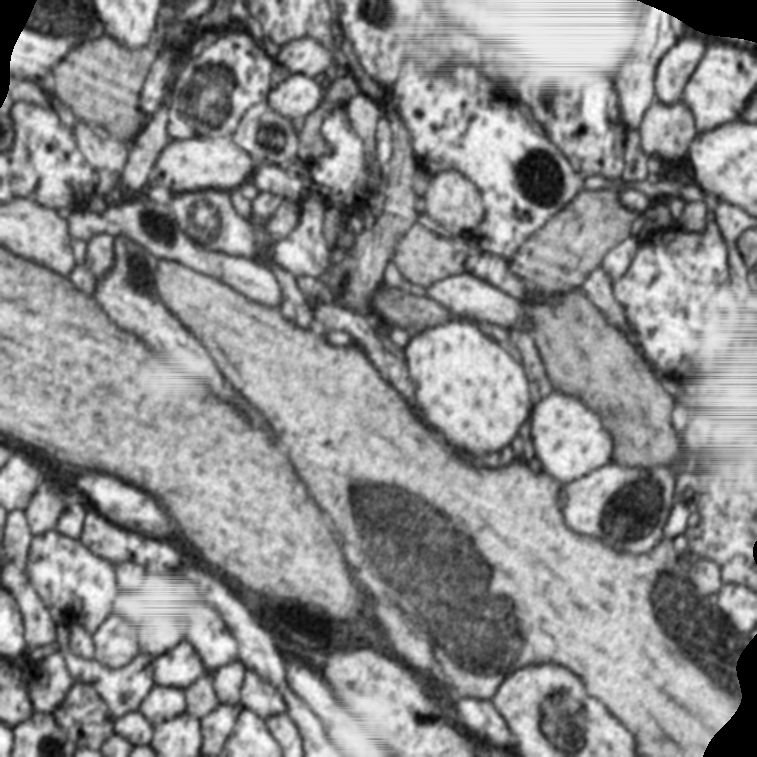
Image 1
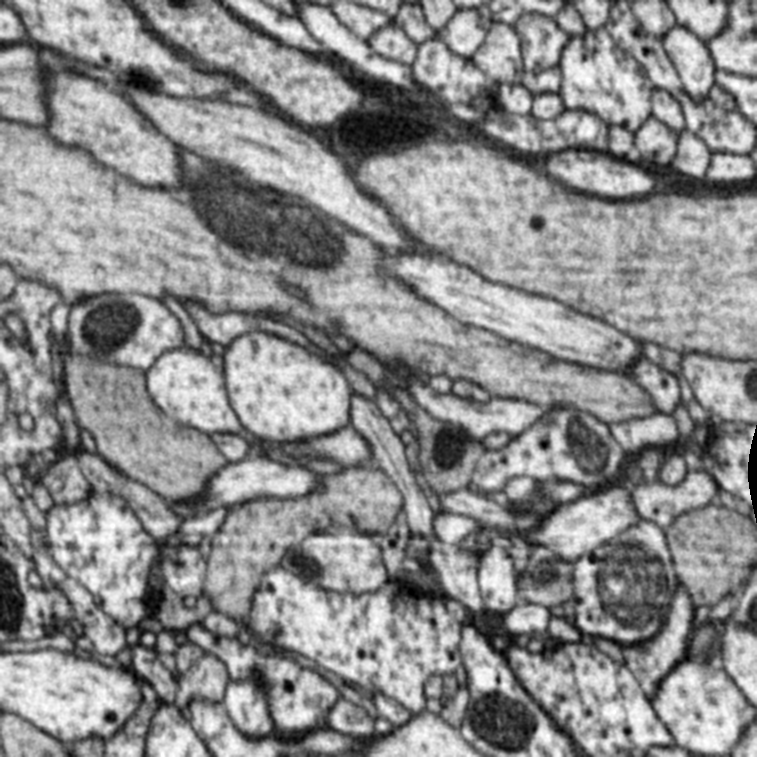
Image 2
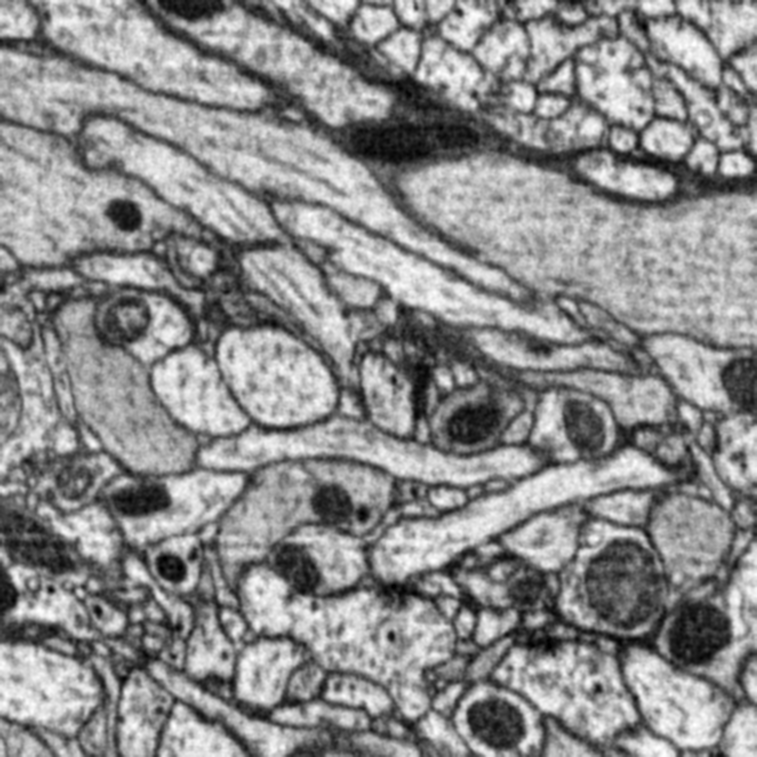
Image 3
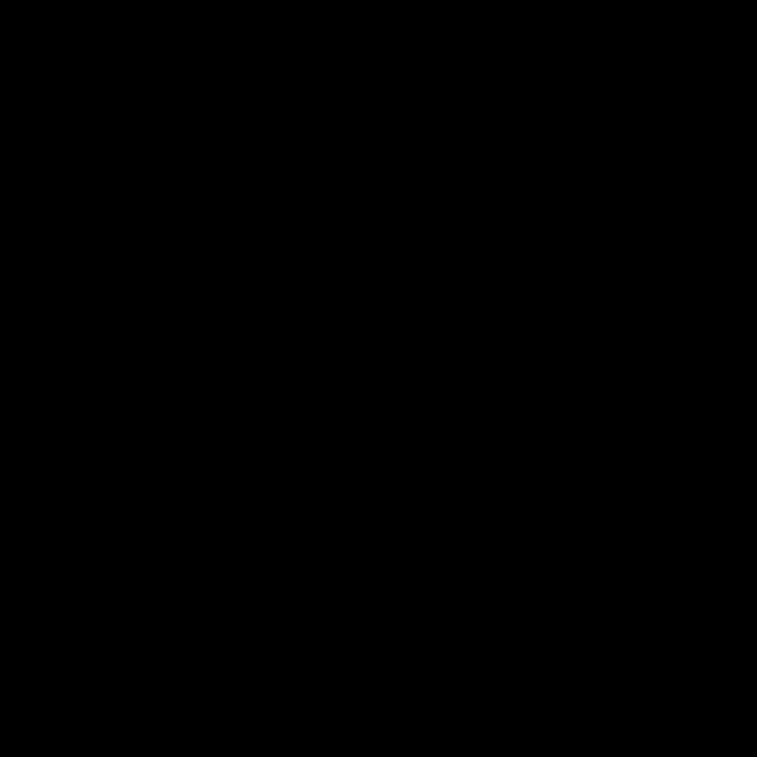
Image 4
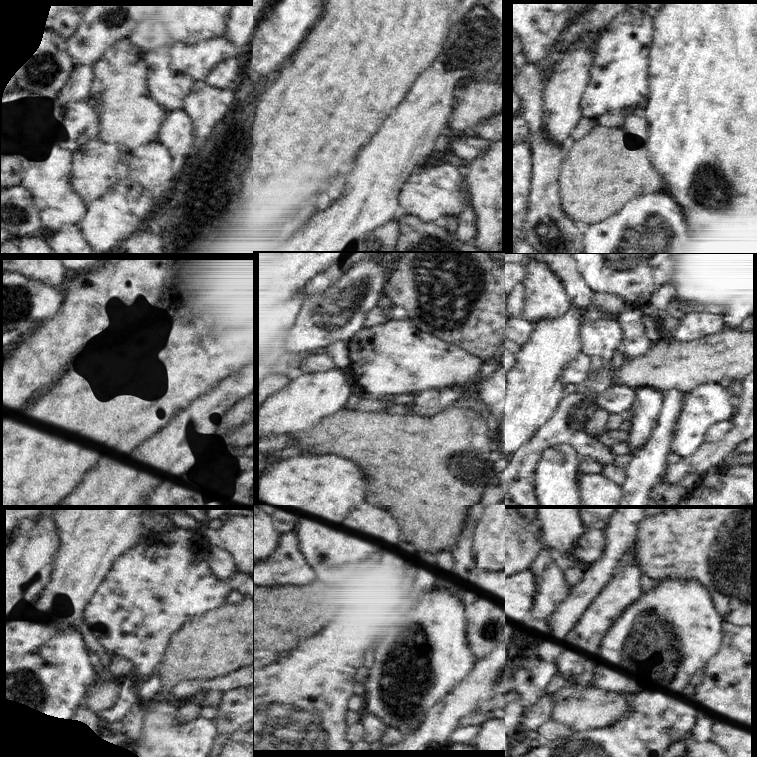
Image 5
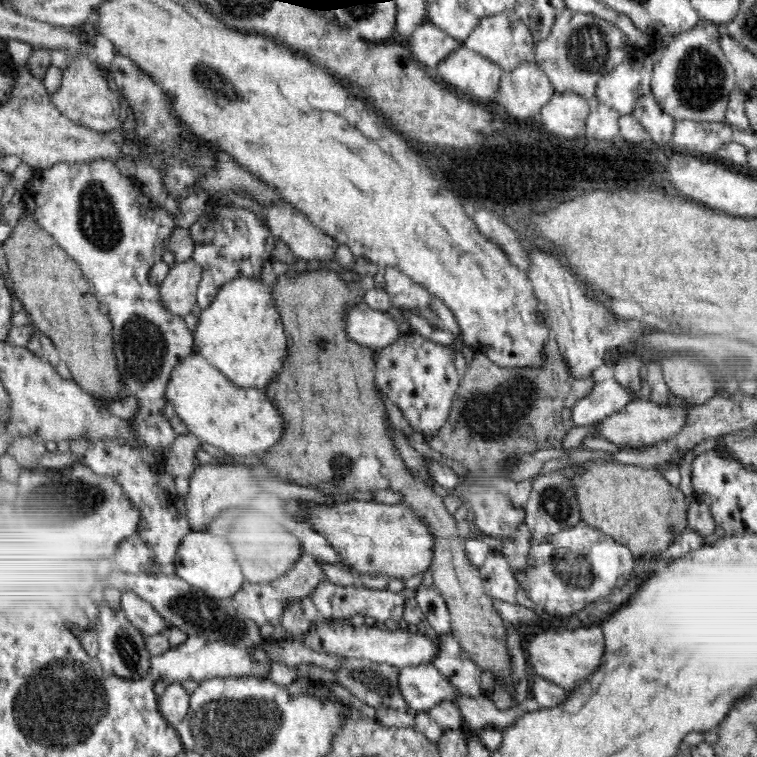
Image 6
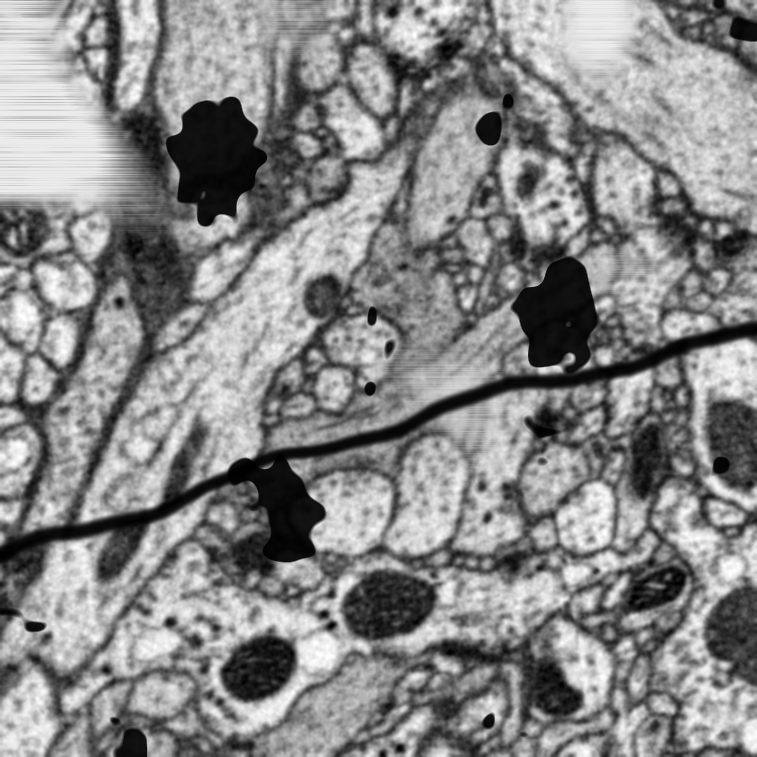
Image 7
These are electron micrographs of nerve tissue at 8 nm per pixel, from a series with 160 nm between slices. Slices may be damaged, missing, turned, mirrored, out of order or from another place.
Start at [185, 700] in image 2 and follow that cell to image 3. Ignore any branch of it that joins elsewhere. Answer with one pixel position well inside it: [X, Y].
[210, 656]

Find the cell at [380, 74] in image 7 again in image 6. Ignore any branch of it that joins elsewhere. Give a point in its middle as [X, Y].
[640, 423]

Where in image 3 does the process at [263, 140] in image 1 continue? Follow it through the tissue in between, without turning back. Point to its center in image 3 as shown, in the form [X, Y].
[526, 591]

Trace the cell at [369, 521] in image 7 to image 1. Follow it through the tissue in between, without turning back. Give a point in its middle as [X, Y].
[472, 391]

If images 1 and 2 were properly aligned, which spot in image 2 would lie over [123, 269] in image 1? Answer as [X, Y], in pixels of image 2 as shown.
[656, 393]

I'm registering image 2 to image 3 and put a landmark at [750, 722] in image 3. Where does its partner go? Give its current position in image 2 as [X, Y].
[750, 722]

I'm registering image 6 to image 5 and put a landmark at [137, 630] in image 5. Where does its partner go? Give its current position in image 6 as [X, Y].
[56, 222]

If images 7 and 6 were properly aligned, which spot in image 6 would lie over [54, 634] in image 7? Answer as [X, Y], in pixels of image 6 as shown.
[163, 19]

